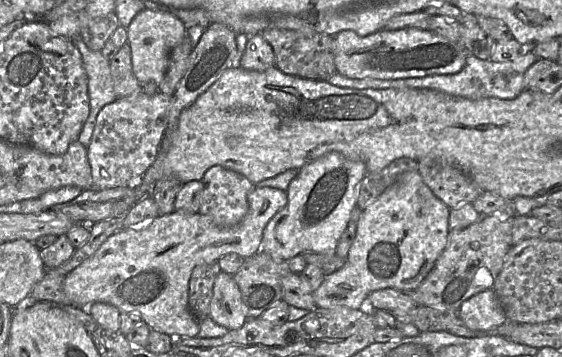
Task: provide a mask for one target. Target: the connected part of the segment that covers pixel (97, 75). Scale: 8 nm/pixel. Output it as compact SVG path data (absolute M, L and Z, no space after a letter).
M81 37L73 41L79 49L88 76L89 115L78 136L78 141L88 147L91 143L97 116L107 104L117 99L113 86L110 61L101 51L90 50Z

